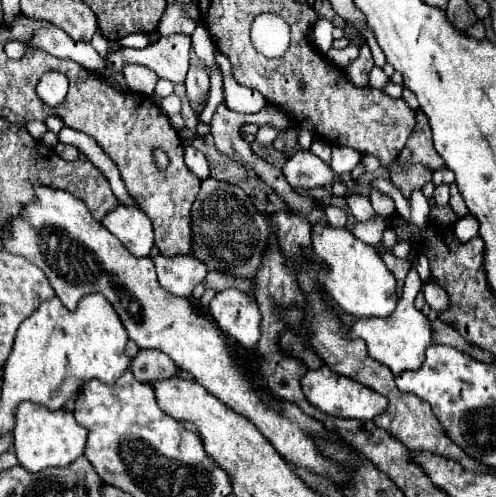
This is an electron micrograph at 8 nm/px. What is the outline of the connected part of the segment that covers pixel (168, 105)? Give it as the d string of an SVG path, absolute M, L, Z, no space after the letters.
M172 94L172 96L168 96L168 98L164 98L164 100L162 100L160 108L164 110L164 114L166 114L166 116L174 116L174 114L178 114L178 112L180 112L180 98Z

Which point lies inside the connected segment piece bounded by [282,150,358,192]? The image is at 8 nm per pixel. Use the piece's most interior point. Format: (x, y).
(304, 170)

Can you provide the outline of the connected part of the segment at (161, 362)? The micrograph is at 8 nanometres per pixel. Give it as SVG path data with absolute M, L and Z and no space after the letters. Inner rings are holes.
M140 350L132 358L132 374L140 382L152 382L158 378L172 378L178 366L158 350Z

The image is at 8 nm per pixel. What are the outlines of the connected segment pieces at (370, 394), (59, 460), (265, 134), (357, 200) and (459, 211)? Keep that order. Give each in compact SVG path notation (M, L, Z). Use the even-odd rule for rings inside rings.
M322 366L318 370L310 370L302 376L300 380L302 384L302 392L306 394L306 400L316 406L318 410L322 410L324 414L330 414L334 418L354 418L354 420L372 420L376 414L384 412L388 406L388 400L370 390L368 386L362 386L358 380L354 378L346 378L340 374L334 374L328 366Z
M22 402L16 410L16 428L14 428L14 452L20 464L30 470L38 472L44 468L62 468L70 466L76 458L84 454L84 446L88 440L88 430L82 428L74 414L68 410L50 412L44 406Z
M262 126L262 128L258 130L258 134L256 134L256 142L258 142L260 146L272 146L276 134L278 134L278 130L274 130L274 128L270 128L270 126Z
M350 196L348 206L350 206L352 214L356 216L356 220L360 220L360 222L376 218L376 212L374 212L374 208L366 196Z
M450 184L450 206L452 206L452 210L454 210L454 214L458 218L464 218L468 214L468 208L466 208L466 204L464 204L464 200L462 200L456 184Z

